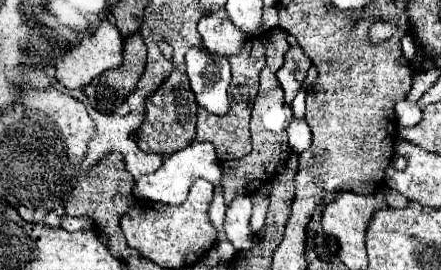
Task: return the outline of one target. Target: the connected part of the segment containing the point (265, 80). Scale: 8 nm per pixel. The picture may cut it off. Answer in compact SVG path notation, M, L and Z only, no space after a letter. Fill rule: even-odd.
M272 29L272 31L262 35L262 43L266 47L266 67L260 73L260 93L256 97L256 103L252 109L252 119L250 119L252 153L242 157L242 159L236 159L236 161L222 161L220 163L226 205L230 205L232 199L238 195L252 195L254 191L258 191L268 179L274 177L278 163L282 163L282 159L286 159L286 155L290 155L286 129L292 123L292 109L286 105L282 87L276 81L276 71L282 67L284 55L290 49L286 39L288 39L288 31L284 31L284 29Z

